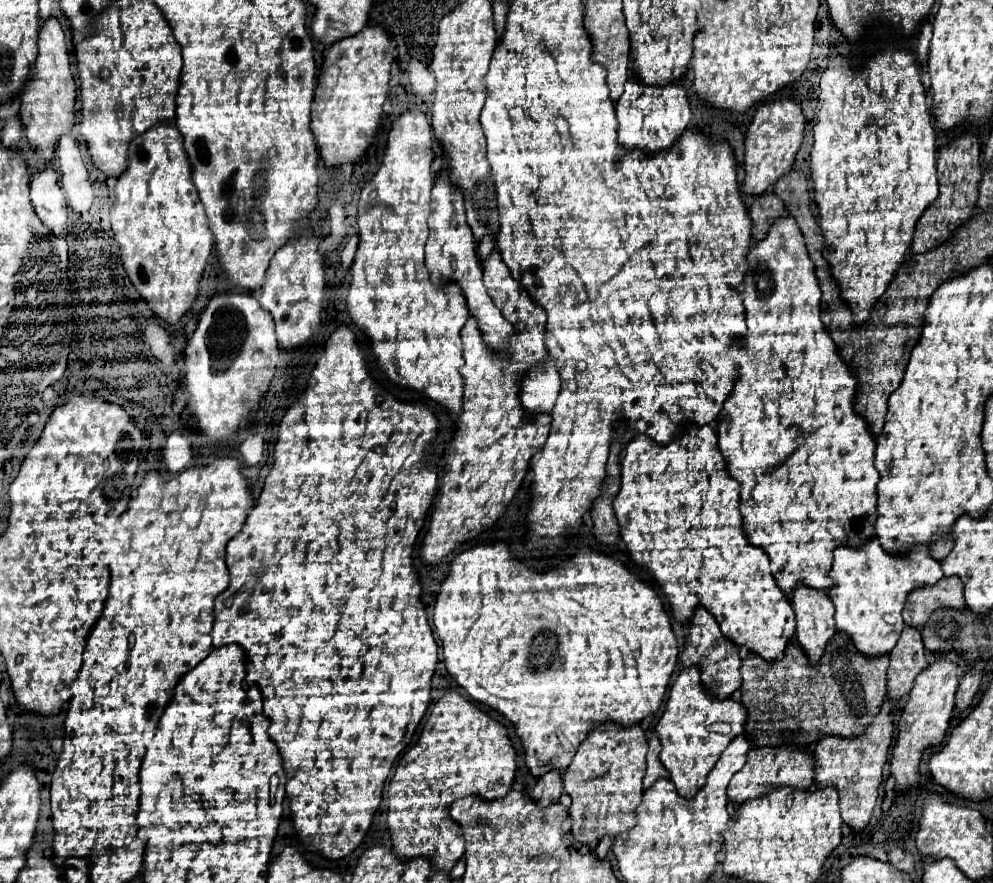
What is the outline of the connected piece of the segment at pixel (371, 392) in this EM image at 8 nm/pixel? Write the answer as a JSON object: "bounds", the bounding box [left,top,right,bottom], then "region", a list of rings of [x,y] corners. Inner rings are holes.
{"bounds":[212,323,438,859],"region":[[[340,323],[328,341],[322,345],[320,359],[308,379],[308,387],[286,409],[278,425],[278,441],[274,447],[274,465],[264,481],[264,489],[252,513],[248,515],[242,531],[226,547],[226,565],[230,571],[230,585],[216,597],[212,645],[222,647],[238,643],[248,657],[250,683],[256,683],[264,697],[264,713],[272,721],[268,735],[282,753],[286,771],[286,795],[290,799],[290,815],[296,833],[304,845],[320,851],[328,859],[350,855],[364,839],[374,811],[380,807],[384,781],[390,773],[394,759],[412,741],[412,735],[422,721],[430,703],[430,681],[438,661],[438,645],[426,619],[420,601],[420,577],[412,565],[414,543],[424,527],[426,513],[438,491],[436,455],[432,443],[438,435],[438,419],[426,403],[408,403],[396,399],[390,391],[378,385],[368,369],[366,353],[348,323]]]}

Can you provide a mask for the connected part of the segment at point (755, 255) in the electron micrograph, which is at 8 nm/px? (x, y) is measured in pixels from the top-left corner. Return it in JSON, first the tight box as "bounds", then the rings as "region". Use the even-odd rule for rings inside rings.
{"bounds":[716,213,878,597],"region":[[[790,213],[784,217],[778,217],[772,227],[768,229],[766,237],[762,241],[754,241],[750,245],[750,251],[746,255],[748,271],[744,275],[744,307],[746,307],[746,323],[748,323],[748,335],[742,337],[742,345],[746,349],[746,365],[742,362],[742,374],[738,374],[738,381],[730,393],[730,399],[724,401],[720,421],[716,425],[718,433],[718,447],[728,461],[730,475],[740,483],[740,513],[742,513],[742,525],[746,529],[746,535],[750,537],[752,545],[762,547],[770,557],[772,575],[776,577],[780,589],[790,597],[792,589],[798,583],[828,591],[832,587],[830,579],[830,567],[832,567],[832,551],[838,545],[860,545],[866,539],[874,535],[874,523],[876,523],[876,483],[878,483],[878,471],[874,469],[874,435],[866,429],[866,421],[854,413],[854,391],[856,391],[856,375],[846,365],[846,361],[840,357],[838,347],[834,345],[830,333],[826,333],[826,327],[820,319],[820,285],[814,273],[814,263],[810,261],[810,255],[806,253],[806,241],[802,241],[802,231],[798,229],[798,223]]]}

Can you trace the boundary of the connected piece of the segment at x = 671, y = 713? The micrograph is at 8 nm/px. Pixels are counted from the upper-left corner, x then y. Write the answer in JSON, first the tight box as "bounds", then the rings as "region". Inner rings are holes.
{"bounds":[656,669,746,797],"region":[[[698,669],[680,671],[678,679],[670,687],[664,717],[660,717],[656,731],[662,741],[660,761],[670,771],[670,779],[682,797],[694,797],[696,789],[704,785],[706,775],[712,771],[722,751],[730,745],[734,737],[744,733],[744,723],[746,723],[746,707],[742,703],[736,703],[732,697],[728,699],[714,697],[706,687],[702,687],[702,677]],[[716,721],[730,723],[732,727],[730,733],[720,735],[710,731],[708,727]]]}

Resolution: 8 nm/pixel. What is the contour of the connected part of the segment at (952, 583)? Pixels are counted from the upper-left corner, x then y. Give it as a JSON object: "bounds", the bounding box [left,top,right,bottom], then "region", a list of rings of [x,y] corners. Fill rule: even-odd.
{"bounds":[904,577,964,627],"region":[[[944,577],[938,585],[924,585],[922,589],[914,589],[906,599],[904,623],[912,627],[922,627],[928,621],[928,615],[938,607],[956,607],[964,609],[964,585],[958,577]]]}

